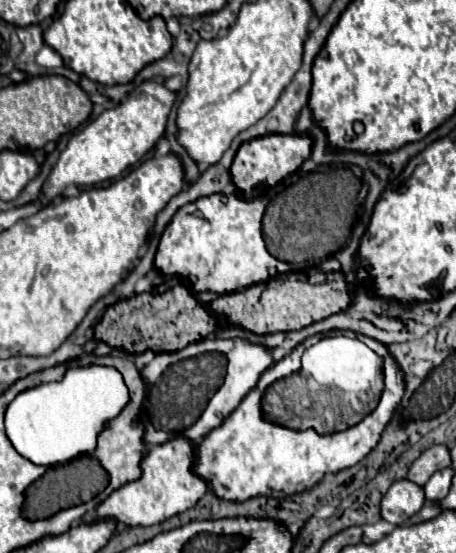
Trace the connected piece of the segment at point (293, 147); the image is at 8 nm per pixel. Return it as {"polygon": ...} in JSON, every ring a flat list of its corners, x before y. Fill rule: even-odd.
{"polygon":[[294,133,294,135,266,135,266,137,246,141,238,149,232,169,230,169,230,177,232,177,232,183,236,185,236,191,246,201,260,197,266,189,274,187,278,181,282,181,284,177,294,173,310,157,310,147,312,147,310,137,298,135,298,133]]}

